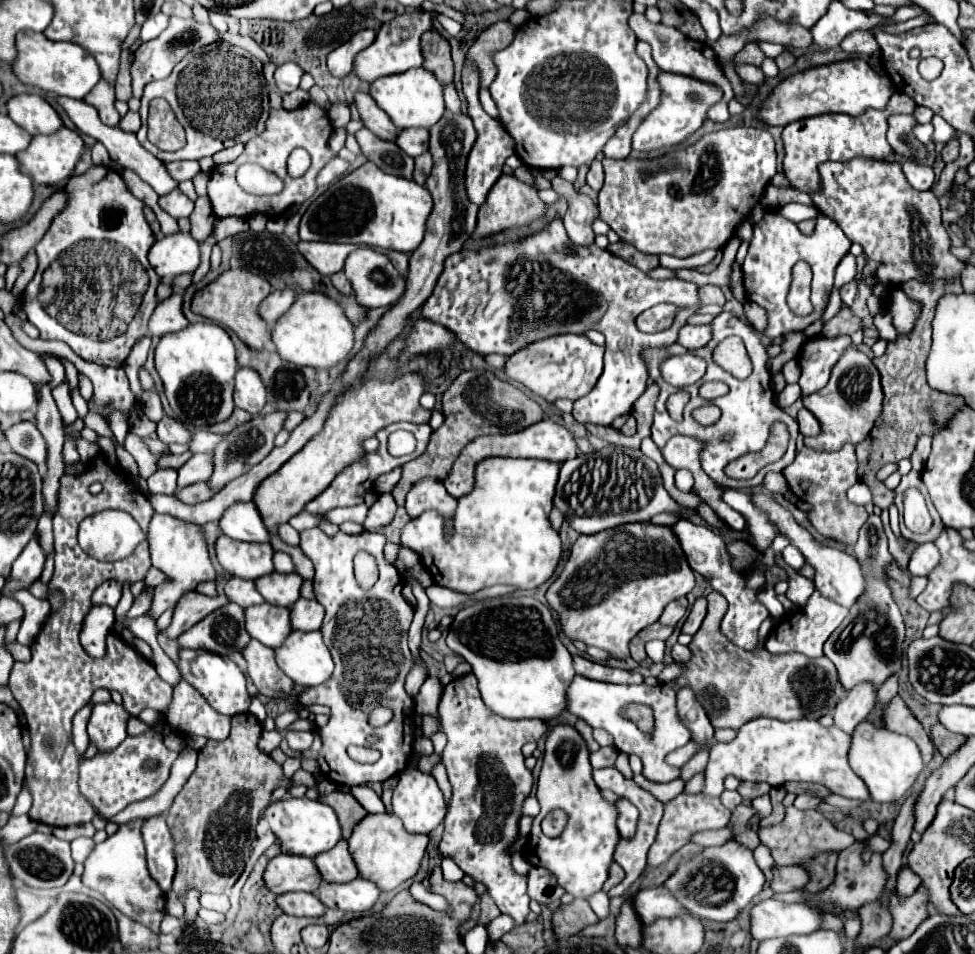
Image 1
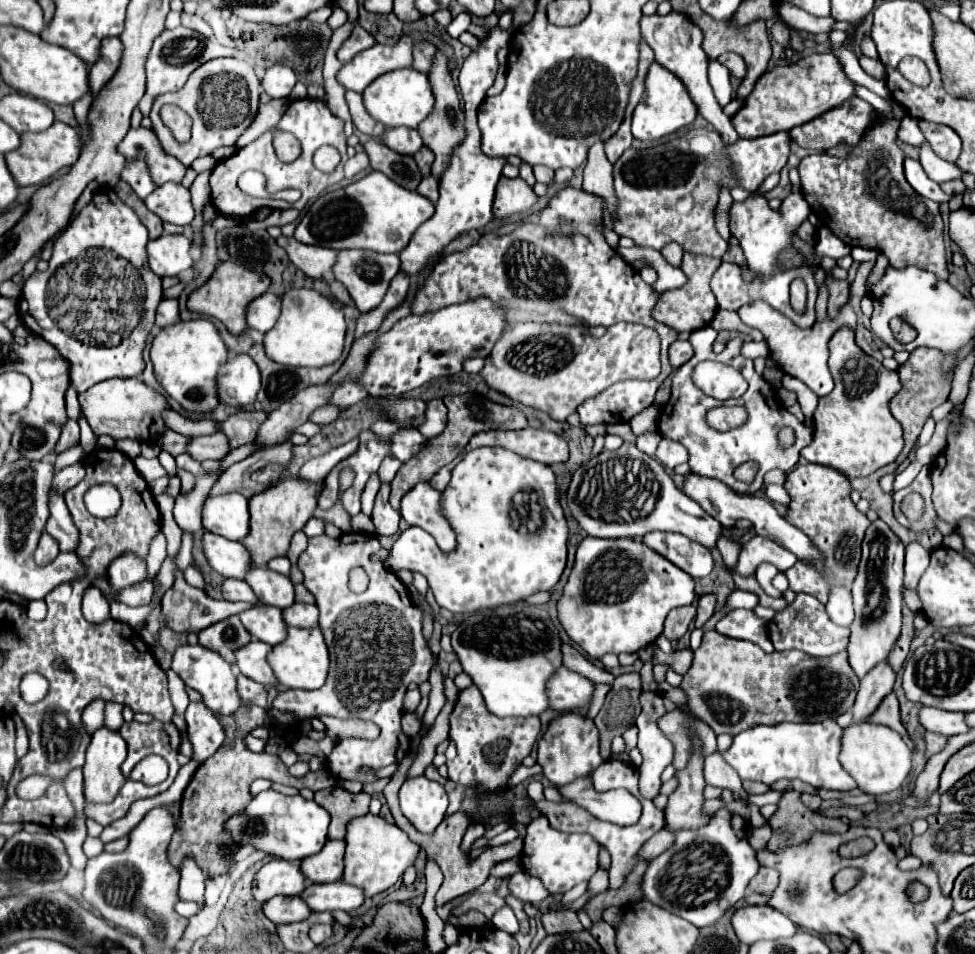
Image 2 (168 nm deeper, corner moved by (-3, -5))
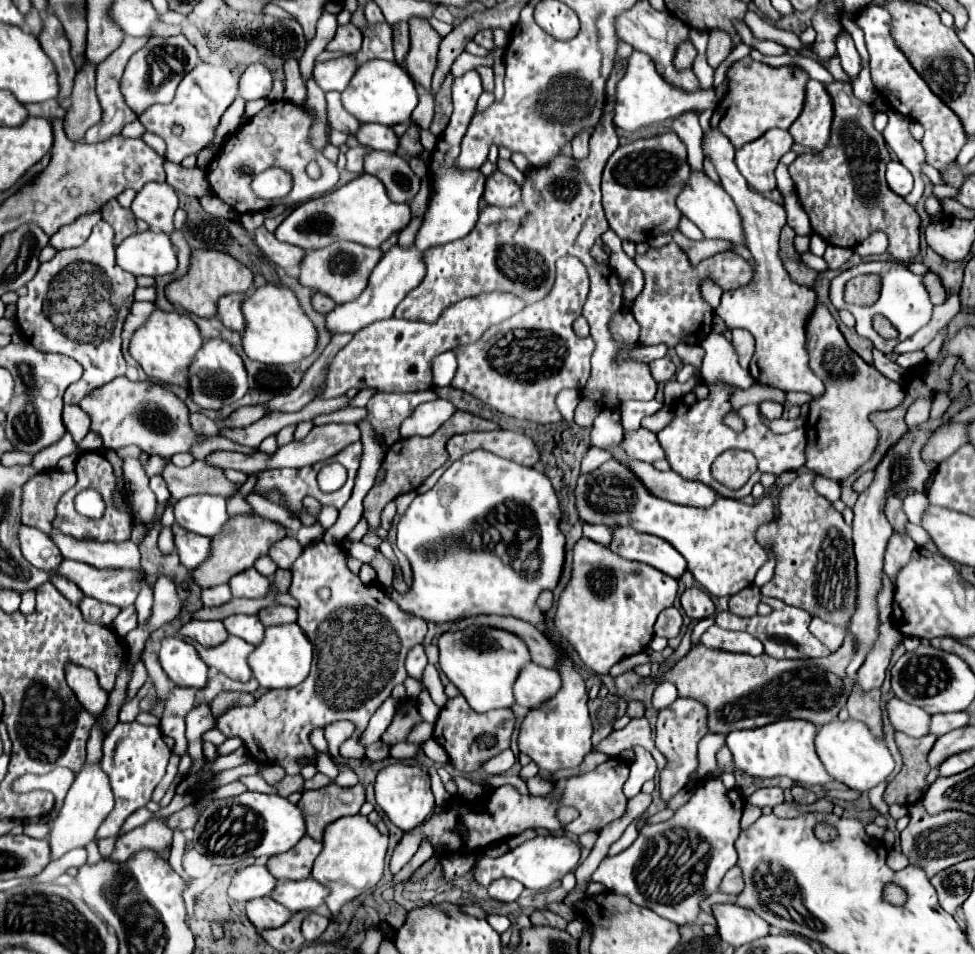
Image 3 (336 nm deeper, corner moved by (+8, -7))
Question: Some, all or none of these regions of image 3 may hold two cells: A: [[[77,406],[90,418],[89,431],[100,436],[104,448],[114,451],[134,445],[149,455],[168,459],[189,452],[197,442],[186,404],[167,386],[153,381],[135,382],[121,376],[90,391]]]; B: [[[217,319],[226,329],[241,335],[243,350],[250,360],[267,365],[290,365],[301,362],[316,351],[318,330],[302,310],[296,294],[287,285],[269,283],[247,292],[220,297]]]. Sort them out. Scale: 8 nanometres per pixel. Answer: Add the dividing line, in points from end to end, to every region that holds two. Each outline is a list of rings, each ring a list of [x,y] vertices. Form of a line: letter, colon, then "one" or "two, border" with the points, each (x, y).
A: one
B: two, border (254, 289), (241, 305), (241, 312), (245, 320), (245, 328), (242, 335)

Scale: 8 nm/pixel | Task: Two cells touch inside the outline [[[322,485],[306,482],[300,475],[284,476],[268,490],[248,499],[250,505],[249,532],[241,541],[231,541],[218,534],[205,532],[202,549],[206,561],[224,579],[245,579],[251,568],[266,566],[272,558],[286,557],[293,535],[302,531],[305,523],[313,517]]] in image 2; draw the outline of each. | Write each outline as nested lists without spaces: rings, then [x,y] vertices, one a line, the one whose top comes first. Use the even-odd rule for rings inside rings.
[[[300,475],[284,476],[268,490],[248,499],[250,505],[249,532],[241,544],[251,556],[253,568],[266,566],[272,558],[286,557],[293,535],[302,531],[305,523],[313,517],[322,485],[306,482]]]
[[[203,534],[203,553],[206,561],[224,579],[245,579],[252,568],[251,556],[241,541],[231,541],[218,534]]]

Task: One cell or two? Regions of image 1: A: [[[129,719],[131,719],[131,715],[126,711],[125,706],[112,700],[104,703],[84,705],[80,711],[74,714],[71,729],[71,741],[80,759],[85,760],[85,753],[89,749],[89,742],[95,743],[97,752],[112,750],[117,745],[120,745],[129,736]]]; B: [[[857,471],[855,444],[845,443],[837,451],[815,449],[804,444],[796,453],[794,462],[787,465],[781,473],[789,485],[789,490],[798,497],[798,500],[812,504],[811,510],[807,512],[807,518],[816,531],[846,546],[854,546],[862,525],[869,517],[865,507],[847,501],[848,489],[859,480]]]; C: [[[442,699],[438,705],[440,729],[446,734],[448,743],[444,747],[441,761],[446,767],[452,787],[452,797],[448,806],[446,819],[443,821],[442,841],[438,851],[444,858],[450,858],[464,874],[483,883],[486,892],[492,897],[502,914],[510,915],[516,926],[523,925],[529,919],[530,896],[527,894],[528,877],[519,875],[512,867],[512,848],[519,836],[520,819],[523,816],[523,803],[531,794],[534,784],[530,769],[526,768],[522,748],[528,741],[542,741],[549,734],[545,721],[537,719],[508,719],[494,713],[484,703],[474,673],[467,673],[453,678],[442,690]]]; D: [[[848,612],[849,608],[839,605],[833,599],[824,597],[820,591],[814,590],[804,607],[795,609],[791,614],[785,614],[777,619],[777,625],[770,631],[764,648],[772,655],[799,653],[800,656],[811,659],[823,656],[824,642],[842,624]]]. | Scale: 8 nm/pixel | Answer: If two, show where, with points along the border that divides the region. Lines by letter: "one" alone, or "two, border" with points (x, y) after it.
A: two, border (91, 704), (91, 711), (86, 724), (86, 732), (91, 741)
B: one
C: one
D: one

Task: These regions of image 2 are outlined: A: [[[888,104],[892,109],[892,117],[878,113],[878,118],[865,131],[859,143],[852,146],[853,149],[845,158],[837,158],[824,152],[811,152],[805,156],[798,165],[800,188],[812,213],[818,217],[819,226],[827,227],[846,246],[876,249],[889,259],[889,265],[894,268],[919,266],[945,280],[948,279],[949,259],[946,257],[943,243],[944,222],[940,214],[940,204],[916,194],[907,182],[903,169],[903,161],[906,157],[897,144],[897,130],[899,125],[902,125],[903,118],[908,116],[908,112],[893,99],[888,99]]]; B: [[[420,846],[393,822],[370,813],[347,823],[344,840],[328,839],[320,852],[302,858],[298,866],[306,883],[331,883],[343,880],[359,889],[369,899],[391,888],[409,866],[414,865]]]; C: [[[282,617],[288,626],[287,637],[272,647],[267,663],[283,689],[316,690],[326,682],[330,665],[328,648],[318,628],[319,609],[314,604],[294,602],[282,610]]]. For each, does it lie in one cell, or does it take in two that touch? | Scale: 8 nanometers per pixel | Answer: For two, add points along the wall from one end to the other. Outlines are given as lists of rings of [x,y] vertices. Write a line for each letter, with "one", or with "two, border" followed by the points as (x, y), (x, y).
A: one
B: two, border (344, 840), (345, 849), (342, 858), (341, 878)
C: two, border (288, 627), (303, 627), (317, 627)

